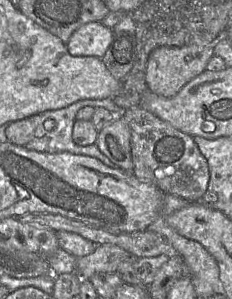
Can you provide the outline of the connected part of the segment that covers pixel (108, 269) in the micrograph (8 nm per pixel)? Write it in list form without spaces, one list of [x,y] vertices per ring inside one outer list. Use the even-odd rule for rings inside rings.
[[[113,244],[97,245],[95,251],[76,260],[75,272],[83,279],[89,280],[98,273],[115,273],[119,265],[131,254]]]

